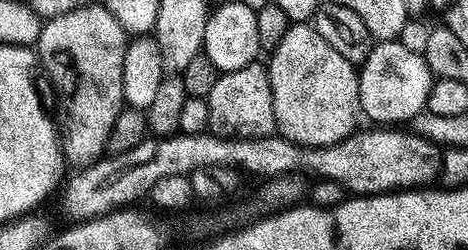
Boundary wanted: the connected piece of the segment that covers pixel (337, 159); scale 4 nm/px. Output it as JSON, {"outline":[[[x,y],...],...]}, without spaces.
{"outline":[[[407,129],[356,130],[347,139],[328,147],[303,147],[276,133],[263,139],[222,139],[219,135],[184,135],[176,133],[163,137],[152,149],[151,155],[140,163],[123,167],[112,179],[95,183],[94,166],[84,167],[66,180],[63,191],[63,211],[71,221],[96,219],[110,211],[135,205],[138,199],[146,200],[153,185],[161,177],[190,177],[197,169],[229,167],[248,171],[251,175],[278,177],[292,173],[308,173],[322,179],[332,179],[342,185],[352,196],[381,195],[393,191],[427,189],[439,178],[443,151],[438,143],[430,143],[425,137]]]}

